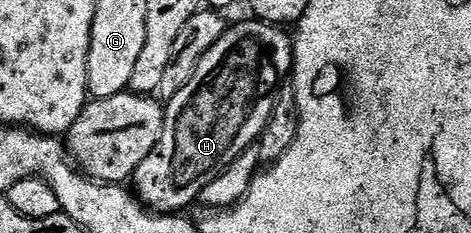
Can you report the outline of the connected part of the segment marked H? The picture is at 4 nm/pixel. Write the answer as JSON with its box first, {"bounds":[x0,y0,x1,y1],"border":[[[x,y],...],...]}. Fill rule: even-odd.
{"bounds":[133,20,293,212],"border":[[[250,20],[251,22],[239,22],[228,25],[226,32],[221,36],[221,40],[217,40],[217,44],[213,44],[213,48],[209,48],[209,52],[205,52],[205,56],[201,56],[201,60],[197,64],[197,68],[193,72],[193,76],[189,76],[189,84],[185,84],[185,88],[181,88],[181,92],[177,92],[177,96],[173,96],[173,100],[166,103],[163,112],[163,131],[161,132],[161,140],[157,140],[157,144],[153,148],[153,152],[149,152],[149,156],[145,156],[145,160],[141,160],[141,164],[137,168],[133,179],[133,190],[140,202],[152,212],[183,212],[191,201],[198,199],[202,195],[204,188],[209,184],[213,184],[213,180],[217,180],[217,176],[221,176],[221,172],[225,172],[225,168],[229,168],[229,164],[233,164],[233,160],[237,160],[237,156],[241,156],[241,152],[245,152],[248,148],[256,145],[261,136],[261,132],[265,128],[265,124],[269,120],[269,116],[273,112],[273,104],[275,96],[279,92],[279,87],[284,85],[283,78],[292,73],[293,70],[293,38],[290,33],[286,34],[286,29],[280,28],[278,25],[270,22],[260,22],[258,20]]]}

